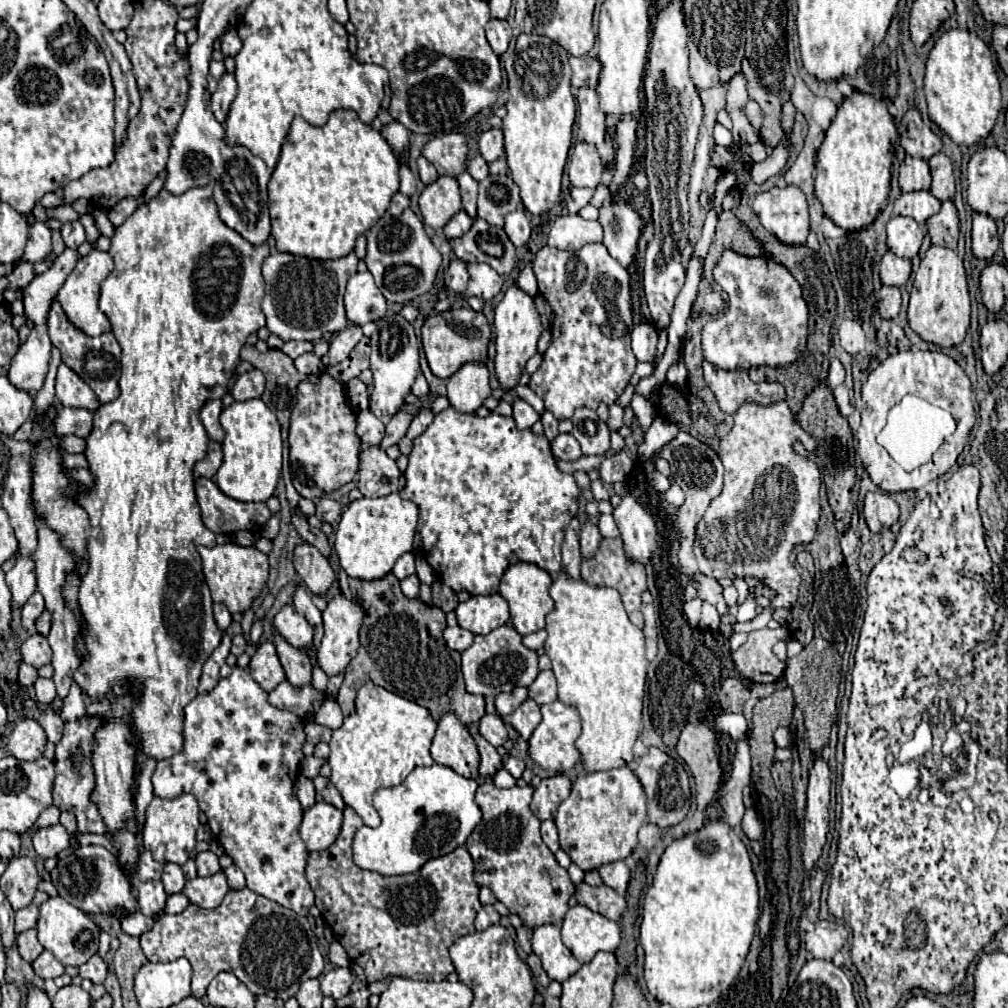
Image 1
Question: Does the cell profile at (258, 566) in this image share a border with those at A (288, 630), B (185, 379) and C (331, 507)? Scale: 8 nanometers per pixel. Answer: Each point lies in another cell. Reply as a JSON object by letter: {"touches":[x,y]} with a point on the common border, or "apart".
{"A":"apart","B":{"touches":[202,568]},"C":"apart"}

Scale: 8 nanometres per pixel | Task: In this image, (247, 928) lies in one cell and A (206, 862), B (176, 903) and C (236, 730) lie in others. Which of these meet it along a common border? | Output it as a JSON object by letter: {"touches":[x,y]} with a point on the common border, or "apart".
{"A":"apart","B":{"touches":[177,912]},"C":{"touches":[274,902]}}

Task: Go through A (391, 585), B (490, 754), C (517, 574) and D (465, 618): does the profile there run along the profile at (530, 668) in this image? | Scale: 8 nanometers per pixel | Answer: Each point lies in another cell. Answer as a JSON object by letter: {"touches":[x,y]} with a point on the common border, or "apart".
{"A":{"touches":[462,677]},"B":"apart","C":{"touches":[515,629]},"D":{"touches":[491,630]}}

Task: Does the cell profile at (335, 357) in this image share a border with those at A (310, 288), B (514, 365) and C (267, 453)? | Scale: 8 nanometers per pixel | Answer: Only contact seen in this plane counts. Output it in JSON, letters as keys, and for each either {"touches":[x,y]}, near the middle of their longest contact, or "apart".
{"A":{"touches":[343,329]},"B":"apart","C":"apart"}

